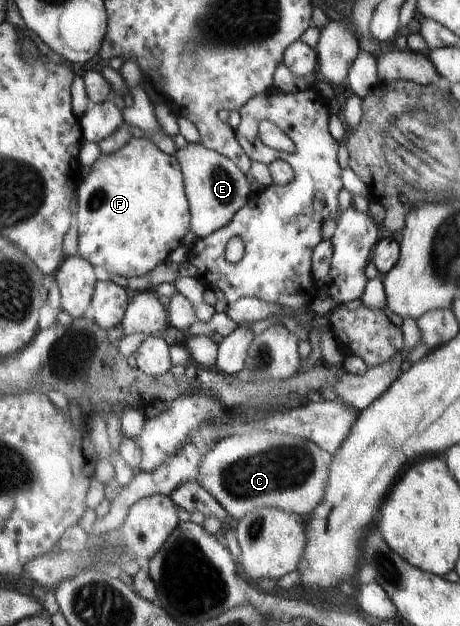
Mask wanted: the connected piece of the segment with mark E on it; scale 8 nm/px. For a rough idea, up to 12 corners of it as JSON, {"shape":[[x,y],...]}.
{"shape":[[188,143],[175,158],[198,239],[252,192],[230,158]]}

